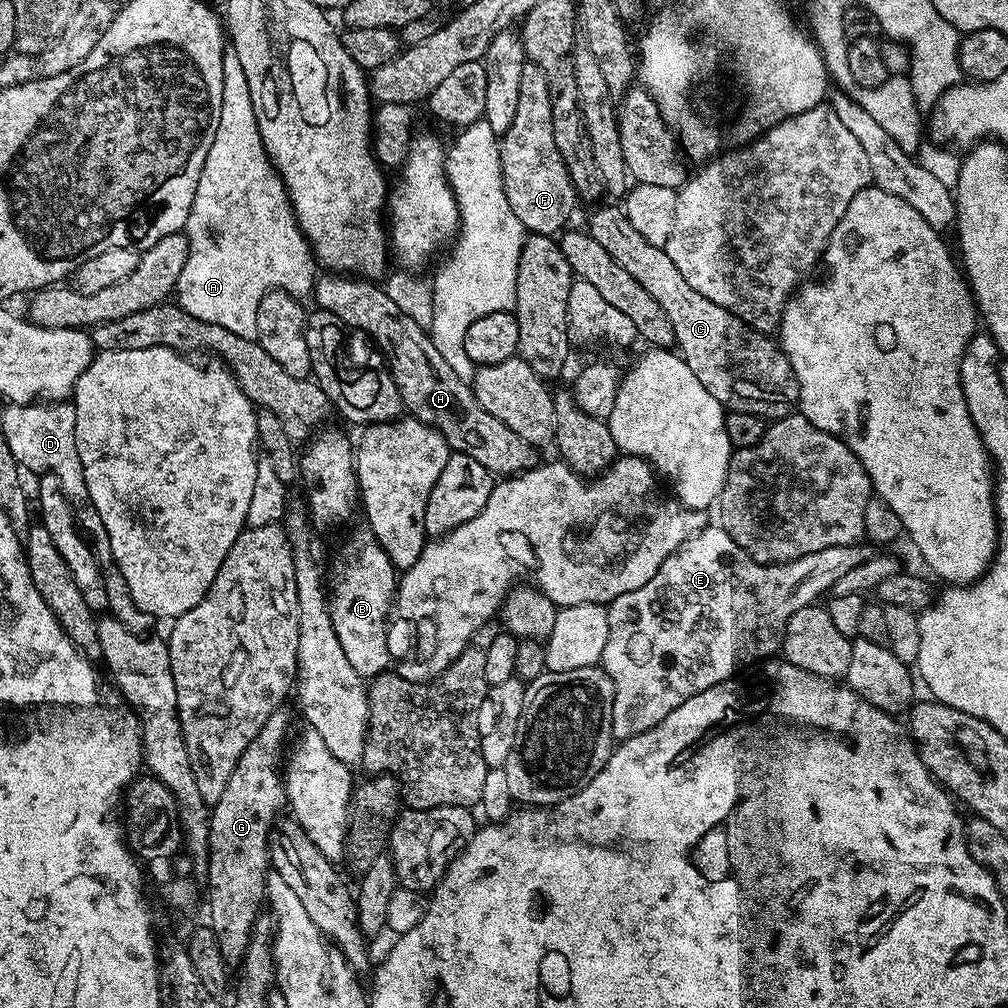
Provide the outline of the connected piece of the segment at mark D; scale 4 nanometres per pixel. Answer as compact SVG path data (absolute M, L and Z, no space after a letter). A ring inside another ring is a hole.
M33 402L13 407L11 410L13 412L4 416L2 435L8 439L9 444L18 445L19 459L27 471L29 468L35 474L55 473L62 480L70 478L77 481L83 475L77 452L75 403Z

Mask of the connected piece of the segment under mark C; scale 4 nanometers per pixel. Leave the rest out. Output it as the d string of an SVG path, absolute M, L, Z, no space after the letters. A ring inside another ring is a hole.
M608 204L594 209L586 231L650 298L654 298L654 302L658 302L658 306L662 306L666 318L670 318L670 326L674 326L678 355L694 370L694 378L698 378L725 409L765 418L779 418L793 411L800 398L800 387L779 343L772 341L771 344L765 333L756 332L730 314L730 310L710 302L710 298L702 298L702 294L682 278L678 266L670 262L670 254L646 242L646 238L634 230L623 207Z

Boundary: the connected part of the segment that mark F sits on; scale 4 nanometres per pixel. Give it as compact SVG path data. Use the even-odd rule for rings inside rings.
M525 63L522 86L518 89L518 110L514 114L514 122L510 122L510 130L504 132L499 143L502 182L512 216L529 233L555 237L571 218L578 205L578 197L562 162L562 154L558 154L558 146L554 146L548 83L543 70L534 63Z

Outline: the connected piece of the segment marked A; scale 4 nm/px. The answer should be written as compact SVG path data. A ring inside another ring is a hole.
M231 46L225 47L222 58L222 110L218 114L218 130L214 134L214 142L210 142L210 154L206 154L202 174L194 190L194 202L186 229L188 257L186 266L182 266L182 274L178 274L174 293L175 303L186 310L186 314L194 314L194 318L202 322L214 322L214 326L226 326L226 330L242 334L242 338L256 339L258 302L262 302L267 292L286 292L286 284L278 272L268 272L266 258L252 258L252 252L236 252L236 210L244 210L244 204L252 204L250 200L272 200L272 192L280 192L283 188L282 178L270 162L258 134L258 118L254 118L254 102L250 102L250 86L246 86L242 62L238 62L238 54Z

